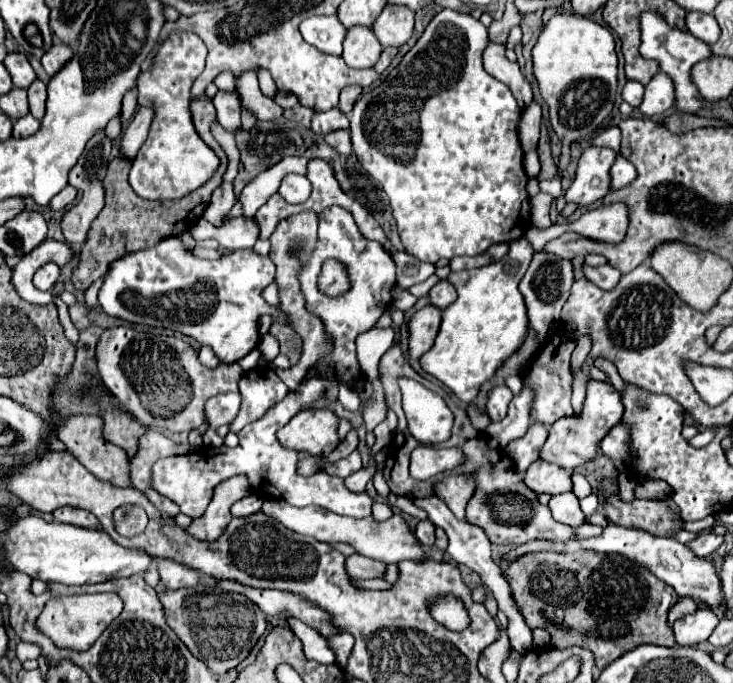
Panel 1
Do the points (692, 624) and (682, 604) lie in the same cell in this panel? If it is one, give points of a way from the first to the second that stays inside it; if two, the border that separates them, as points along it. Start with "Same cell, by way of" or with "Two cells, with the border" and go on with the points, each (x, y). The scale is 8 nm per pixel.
Two cells, with the border (672, 627), (675, 624), (675, 621), (677, 621), (677, 619), (696, 613), (697, 609), (700, 609), (700, 607)

